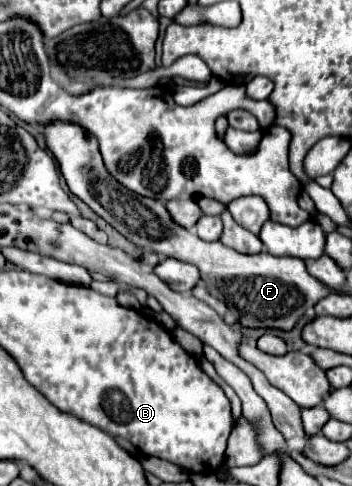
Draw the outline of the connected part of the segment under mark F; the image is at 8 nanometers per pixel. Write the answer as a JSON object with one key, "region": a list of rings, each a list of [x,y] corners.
{"region":[[[52,120],[42,128],[46,148],[56,156],[62,176],[72,194],[86,202],[98,216],[114,226],[122,236],[142,248],[150,248],[156,254],[172,256],[182,262],[190,262],[200,270],[200,284],[210,288],[216,298],[228,298],[240,312],[242,326],[250,328],[280,328],[292,330],[294,324],[312,308],[330,288],[314,280],[302,260],[292,256],[274,256],[270,252],[240,254],[226,248],[220,242],[204,242],[194,232],[180,228],[170,220],[164,204],[130,192],[118,180],[114,180],[100,156],[96,136],[86,132],[82,126],[66,120]]]}

